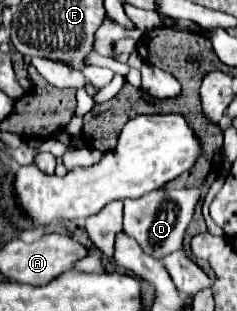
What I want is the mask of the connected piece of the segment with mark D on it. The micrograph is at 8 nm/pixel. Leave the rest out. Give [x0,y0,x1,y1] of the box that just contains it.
[123,188,199,260]

